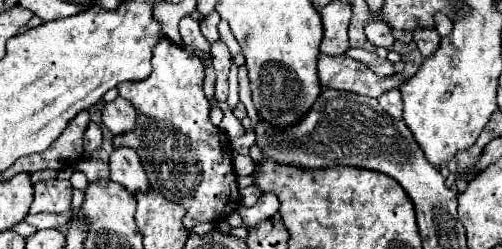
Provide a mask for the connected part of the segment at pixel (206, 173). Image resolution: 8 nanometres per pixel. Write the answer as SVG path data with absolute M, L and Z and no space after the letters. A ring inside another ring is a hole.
M163 37L159 45L153 49L151 75L143 81L133 81L133 83L127 81L117 87L119 95L131 101L137 111L137 129L129 131L127 135L117 135L113 143L115 147L125 145L139 153L141 163L149 177L149 185L161 191L165 197L175 199L187 209L187 215L183 217L183 225L187 229L199 223L213 223L215 219L217 221L225 219L241 207L237 175L233 171L233 161L231 161L231 147L227 135L219 127L215 127L209 119L211 105L203 93L203 81L205 81L205 67L201 59Z

